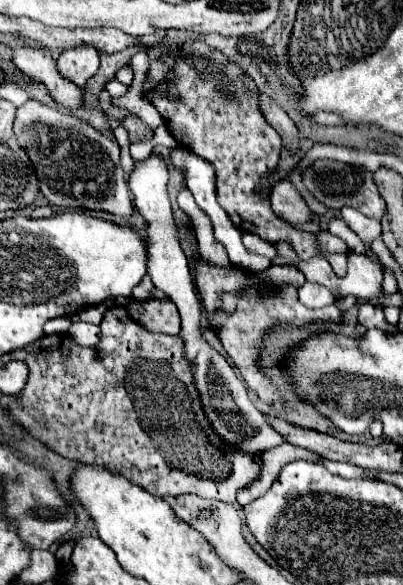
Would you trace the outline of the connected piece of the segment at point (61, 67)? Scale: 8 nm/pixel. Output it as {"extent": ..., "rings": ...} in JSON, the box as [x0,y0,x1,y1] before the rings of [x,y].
{"extent":[56,45,100,89],"rings":[[[82,45],[72,51],[62,53],[56,63],[58,63],[58,71],[60,71],[60,75],[64,75],[64,79],[68,79],[68,81],[76,83],[76,87],[84,89],[86,81],[98,71],[100,57],[94,47]]]}

